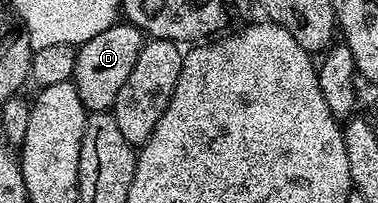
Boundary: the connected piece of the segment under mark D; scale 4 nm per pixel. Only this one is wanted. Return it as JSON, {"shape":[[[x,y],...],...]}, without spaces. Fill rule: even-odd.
{"shape":[[[117,23],[102,31],[102,35],[94,35],[94,39],[76,49],[76,66],[71,82],[76,86],[78,95],[89,113],[107,113],[111,110],[118,99],[118,91],[122,91],[122,83],[126,83],[130,71],[134,71],[134,63],[138,63],[138,55],[145,40],[144,30],[137,25]]]}

